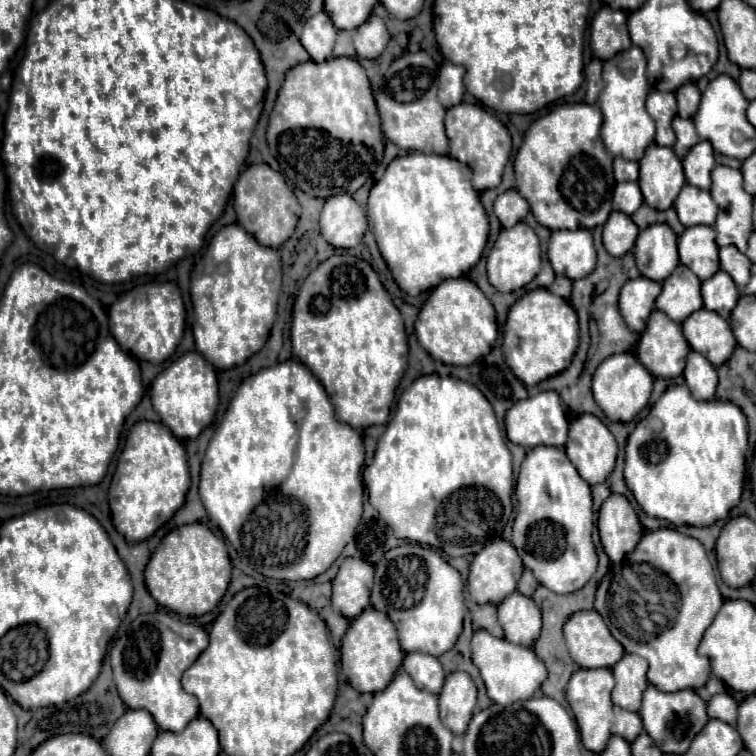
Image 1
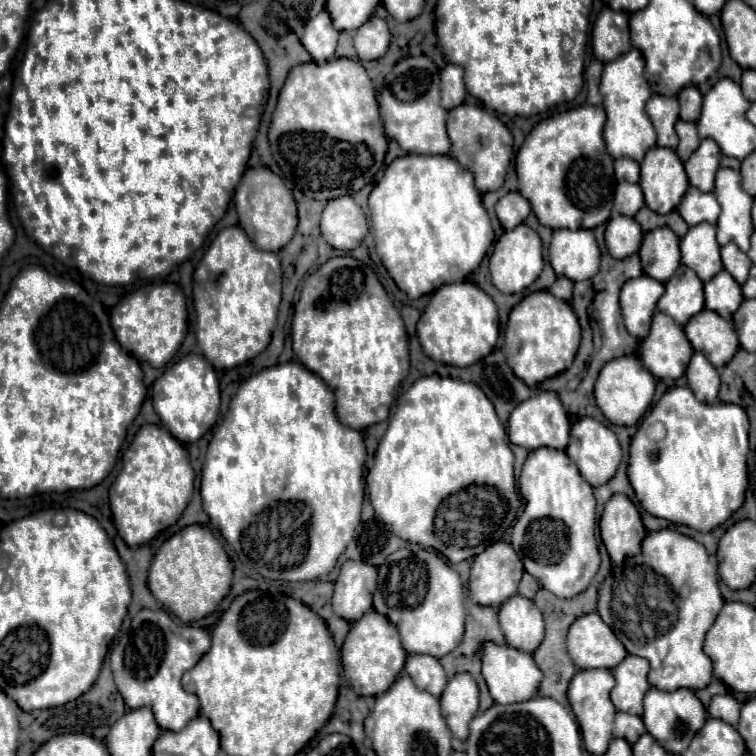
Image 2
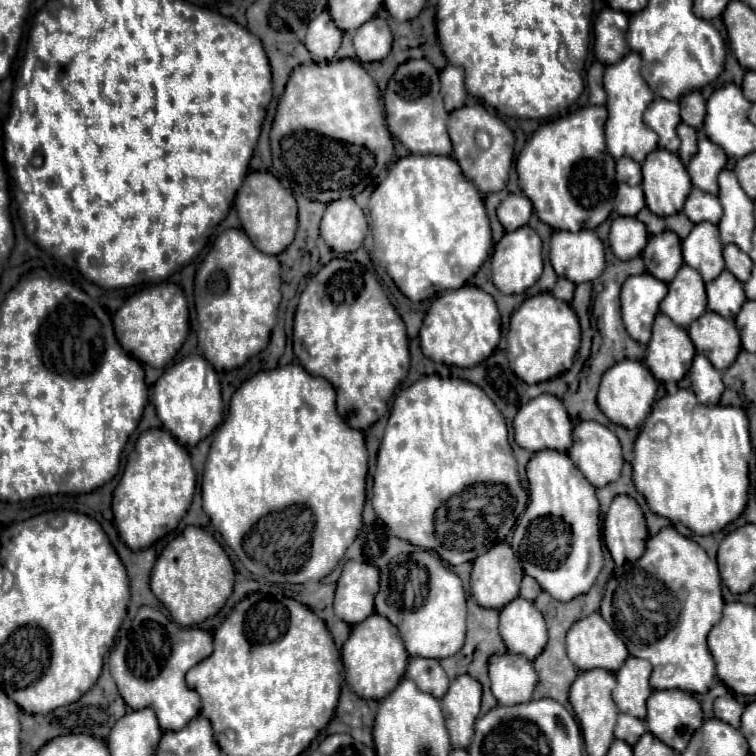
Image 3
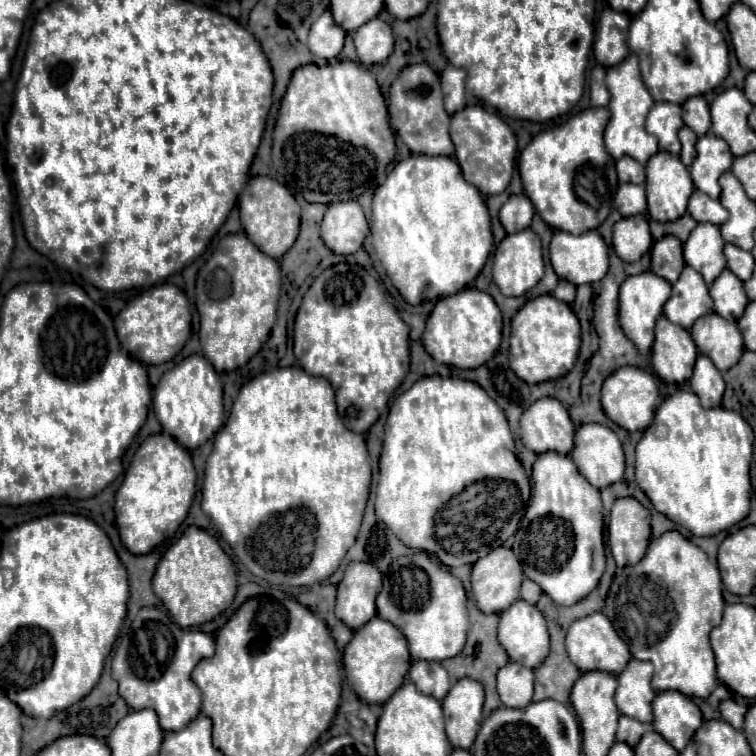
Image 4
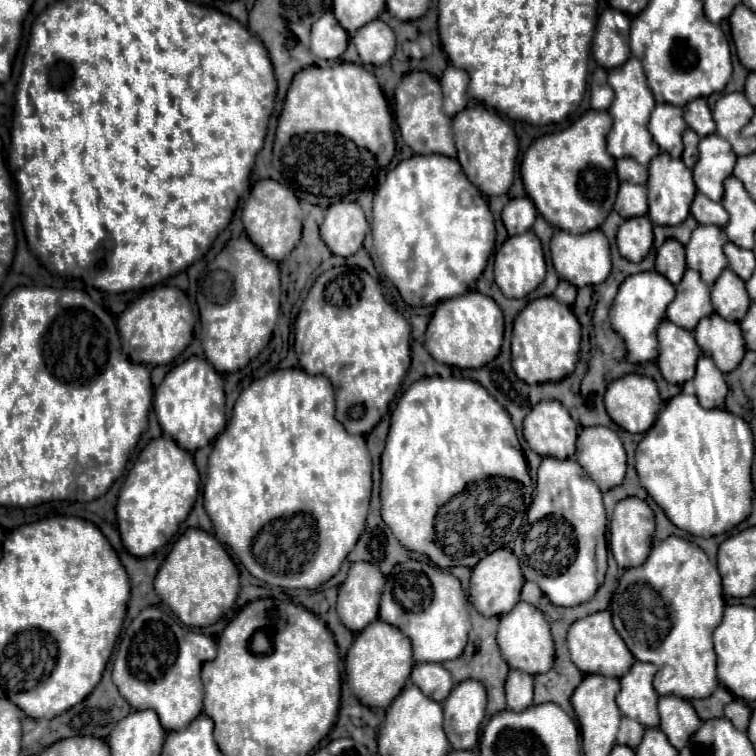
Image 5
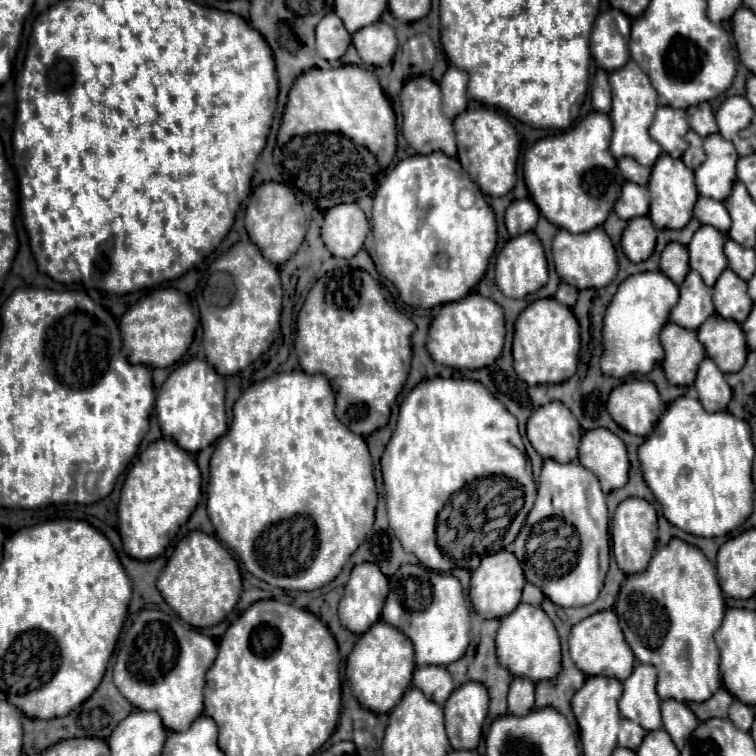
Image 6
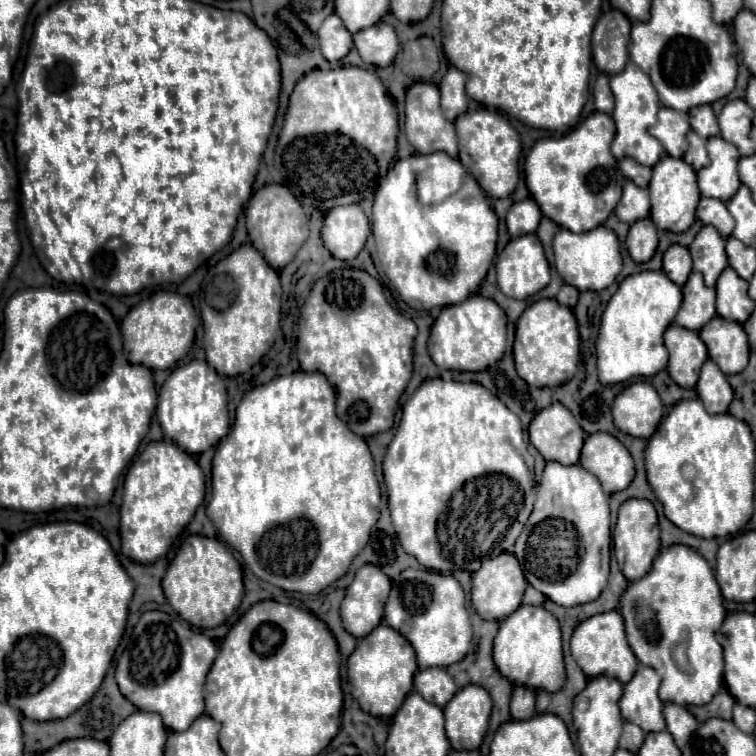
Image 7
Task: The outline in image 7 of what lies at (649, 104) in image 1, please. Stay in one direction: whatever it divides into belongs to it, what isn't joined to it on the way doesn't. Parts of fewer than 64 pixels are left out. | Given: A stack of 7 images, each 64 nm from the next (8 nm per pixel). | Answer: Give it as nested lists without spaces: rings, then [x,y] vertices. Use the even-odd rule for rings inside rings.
[[[660,108],[658,122],[652,126],[652,136],[660,140],[666,154],[672,158],[682,158],[688,150],[686,134],[690,130],[688,114],[676,112],[674,108]]]

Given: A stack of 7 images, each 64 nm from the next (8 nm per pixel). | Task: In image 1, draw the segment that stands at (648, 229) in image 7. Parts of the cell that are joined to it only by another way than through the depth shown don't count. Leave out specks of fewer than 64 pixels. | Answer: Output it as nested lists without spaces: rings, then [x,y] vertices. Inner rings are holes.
[[[612,212],[608,222],[604,224],[602,240],[604,240],[608,254],[618,258],[618,256],[624,256],[626,252],[630,252],[634,248],[638,234],[640,234],[640,230],[632,222],[630,216],[624,216],[622,212]]]

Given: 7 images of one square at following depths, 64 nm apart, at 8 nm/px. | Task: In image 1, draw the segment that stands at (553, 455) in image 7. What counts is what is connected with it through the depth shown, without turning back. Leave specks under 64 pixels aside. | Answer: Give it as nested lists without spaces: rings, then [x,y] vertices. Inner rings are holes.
[[[546,390],[546,392],[540,392],[536,396],[516,402],[506,414],[506,434],[510,442],[520,444],[524,448],[534,448],[542,444],[544,446],[564,446],[566,434],[568,434],[568,418],[562,408],[558,392]]]

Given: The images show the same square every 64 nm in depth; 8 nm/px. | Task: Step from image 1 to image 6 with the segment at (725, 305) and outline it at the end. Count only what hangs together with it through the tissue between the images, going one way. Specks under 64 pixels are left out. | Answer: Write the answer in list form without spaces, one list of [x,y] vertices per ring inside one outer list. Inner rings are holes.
[[[726,268],[718,282],[714,284],[714,306],[716,312],[720,316],[724,316],[726,320],[734,320],[738,324],[742,324],[750,310],[752,310],[752,300],[746,292],[746,282],[740,280],[740,276],[736,276],[730,268]]]

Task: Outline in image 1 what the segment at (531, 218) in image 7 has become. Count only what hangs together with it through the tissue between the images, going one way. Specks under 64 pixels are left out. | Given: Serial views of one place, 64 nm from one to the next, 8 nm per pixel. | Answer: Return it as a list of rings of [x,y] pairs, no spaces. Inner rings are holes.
[[[506,190],[494,202],[494,212],[504,228],[512,228],[514,224],[522,222],[528,210],[528,202],[516,190]]]

